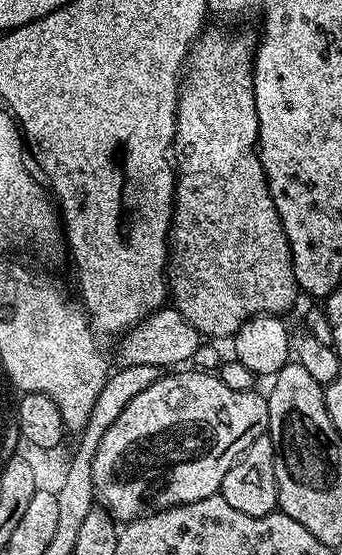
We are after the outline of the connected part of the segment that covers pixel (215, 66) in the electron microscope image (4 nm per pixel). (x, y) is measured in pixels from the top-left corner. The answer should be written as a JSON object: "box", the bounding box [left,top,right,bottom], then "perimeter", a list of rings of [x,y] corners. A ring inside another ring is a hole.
{"box":[166,26,298,340],"perimeter":[[[209,26],[200,32],[192,50],[188,53],[186,66],[182,72],[180,85],[180,100],[176,106],[176,141],[174,144],[174,166],[176,168],[176,197],[172,208],[172,226],[168,233],[170,254],[166,268],[168,290],[171,302],[177,311],[200,330],[201,336],[213,340],[227,340],[235,336],[237,329],[254,315],[283,316],[296,303],[298,288],[294,269],[292,268],[292,250],[288,247],[288,238],[284,232],[282,221],[276,212],[274,201],[270,197],[270,189],[266,181],[266,173],[262,169],[260,152],[256,138],[258,137],[258,113],[254,105],[254,77],[252,76],[252,61],[254,58],[254,39],[248,35],[235,35],[232,31],[223,31],[220,27]]]}

